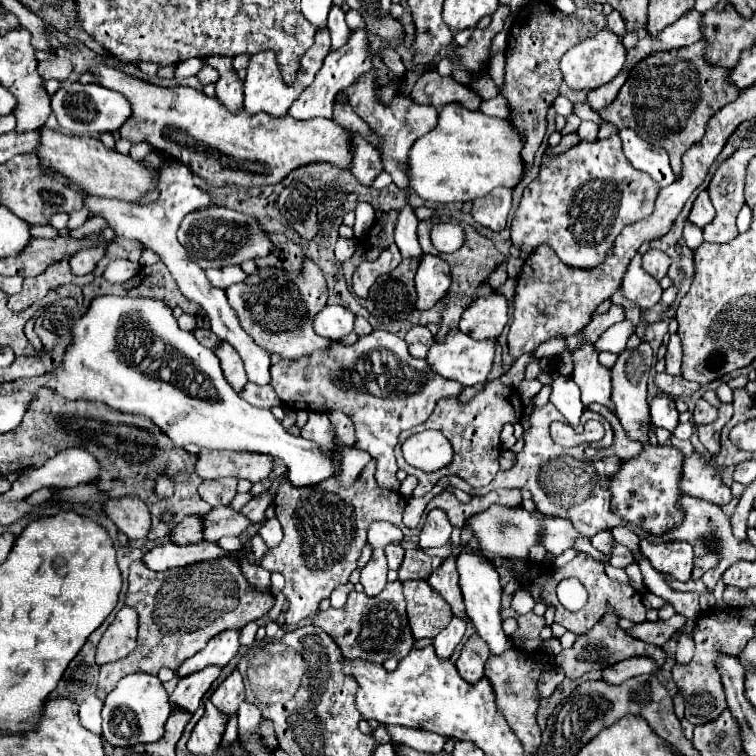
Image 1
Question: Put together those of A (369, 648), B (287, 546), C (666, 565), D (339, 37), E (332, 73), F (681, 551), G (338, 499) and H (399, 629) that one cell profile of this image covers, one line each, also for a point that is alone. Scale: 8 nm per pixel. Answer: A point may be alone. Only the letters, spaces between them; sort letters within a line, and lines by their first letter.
A H
B G
C F
D
E

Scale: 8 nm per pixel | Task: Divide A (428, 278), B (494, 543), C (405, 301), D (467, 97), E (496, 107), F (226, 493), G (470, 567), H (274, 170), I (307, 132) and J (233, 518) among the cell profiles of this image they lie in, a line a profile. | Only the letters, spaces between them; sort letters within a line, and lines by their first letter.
A
B
C
D
E
F
G
H I
J

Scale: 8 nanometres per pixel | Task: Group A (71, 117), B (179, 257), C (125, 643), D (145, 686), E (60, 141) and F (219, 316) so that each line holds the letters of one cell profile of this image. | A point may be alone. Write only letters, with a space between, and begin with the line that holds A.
A
B F
C
D
E

